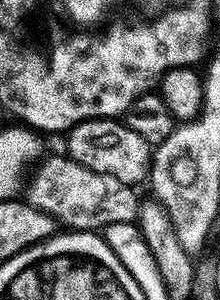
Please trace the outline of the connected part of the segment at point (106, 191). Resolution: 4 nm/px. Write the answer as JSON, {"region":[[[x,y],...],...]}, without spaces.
{"region":[[[67,156],[45,157],[35,170],[31,175],[32,183],[30,178],[26,186],[27,202],[52,215],[61,227],[69,231],[100,232],[110,224],[126,224],[139,219],[142,198],[132,191],[135,189],[129,183],[94,172]]]}

